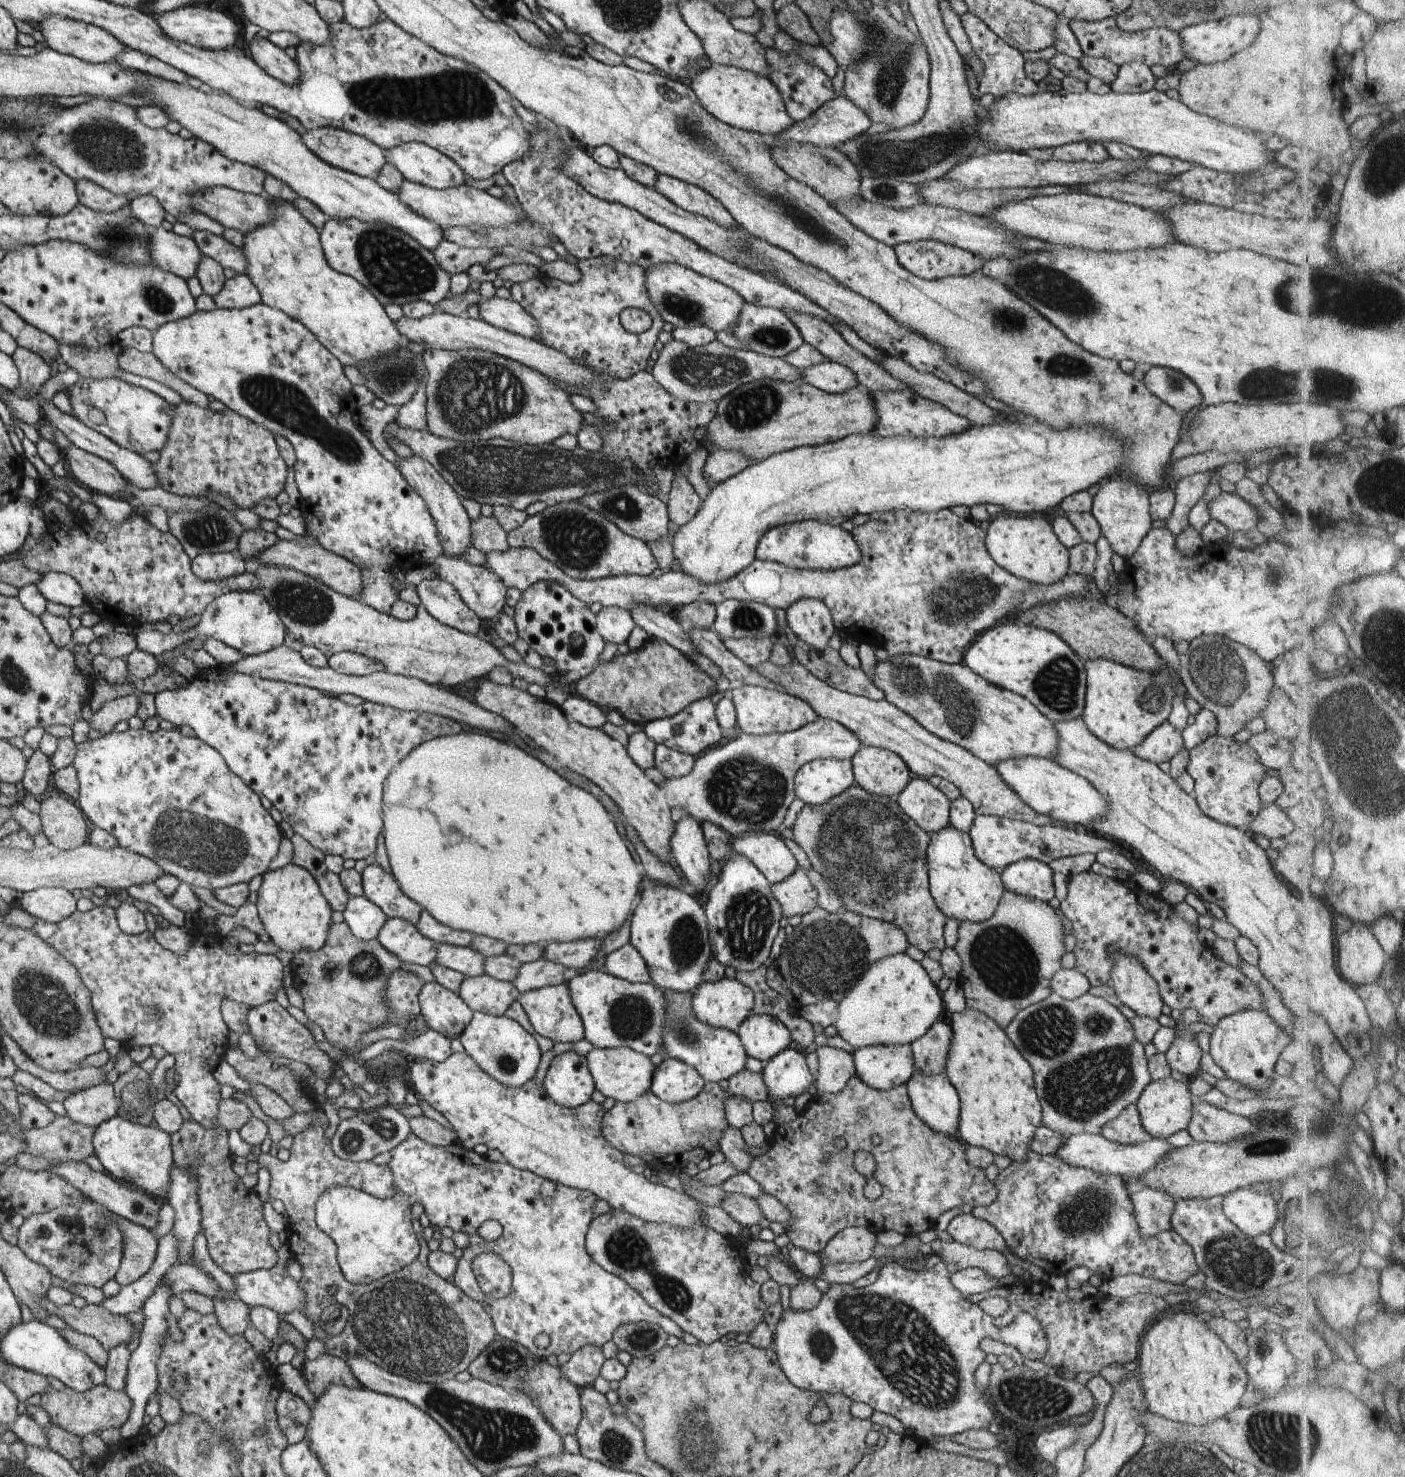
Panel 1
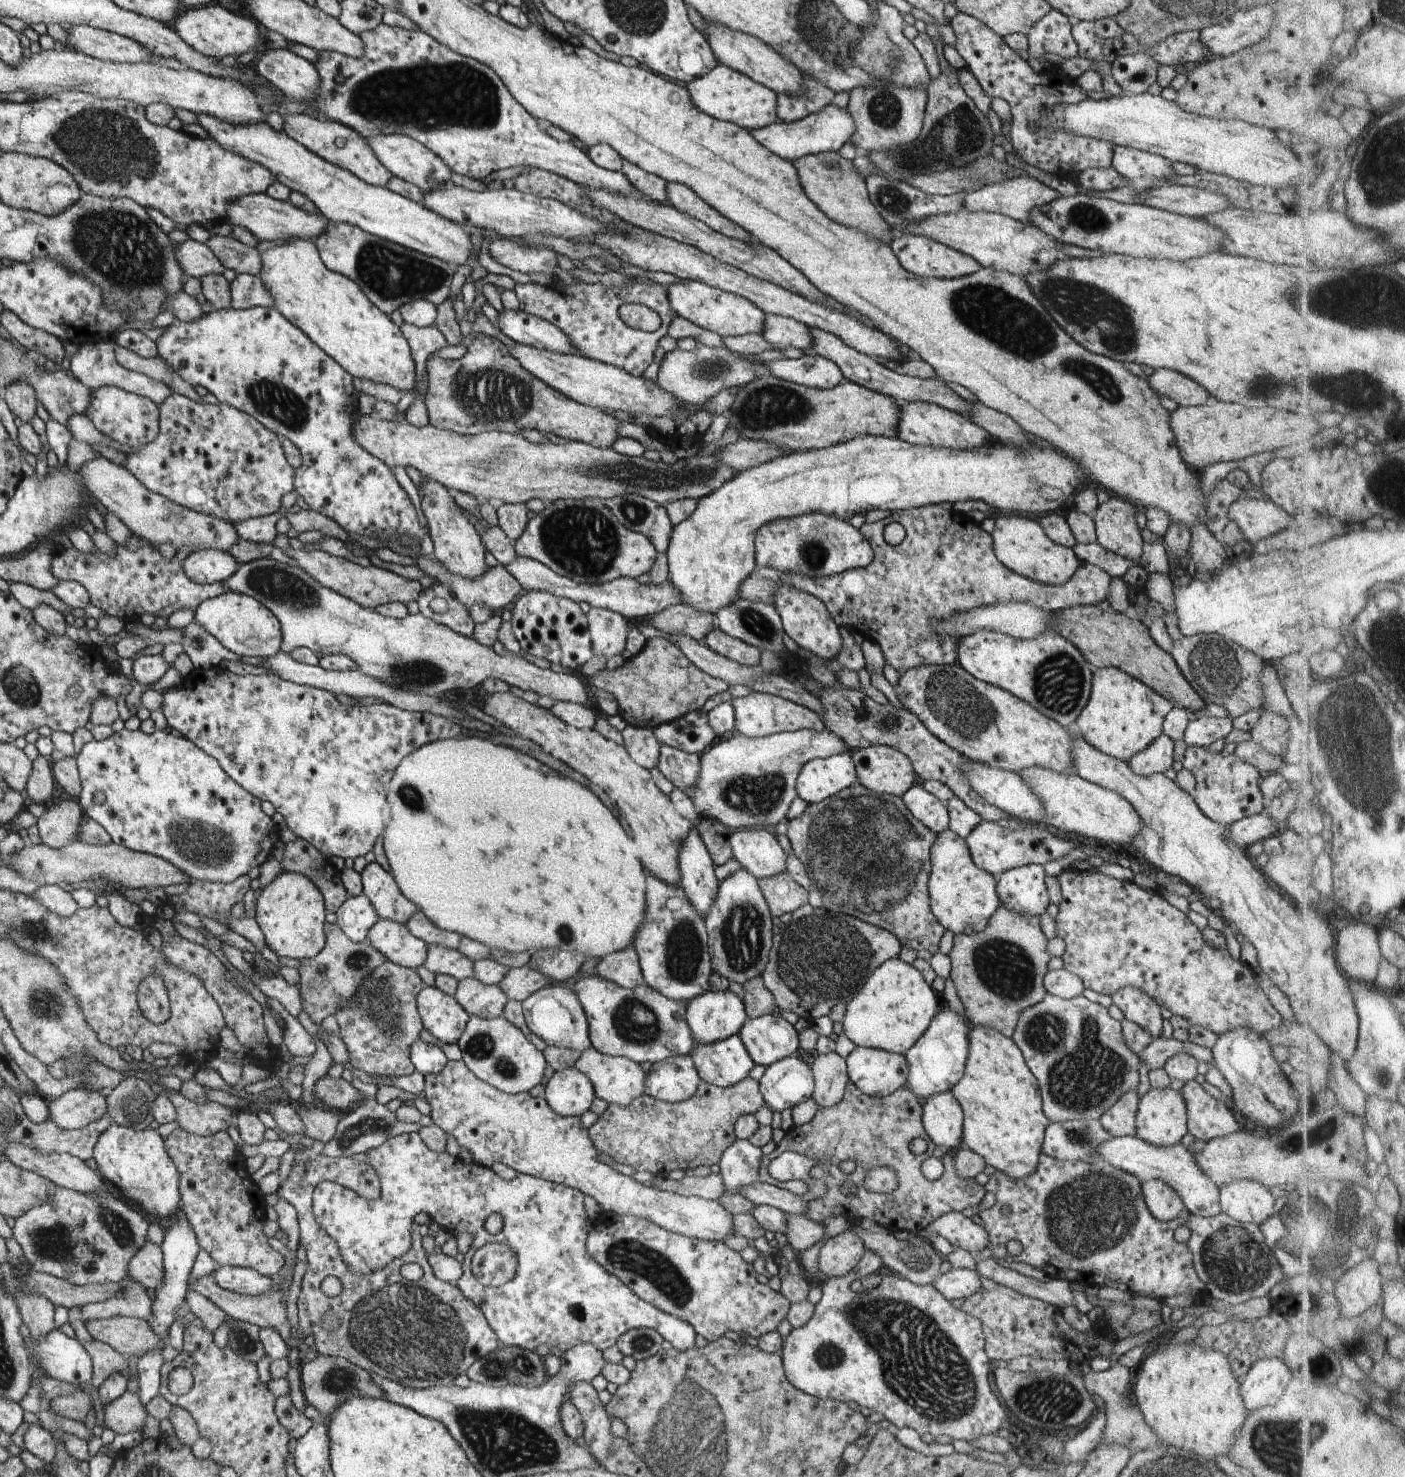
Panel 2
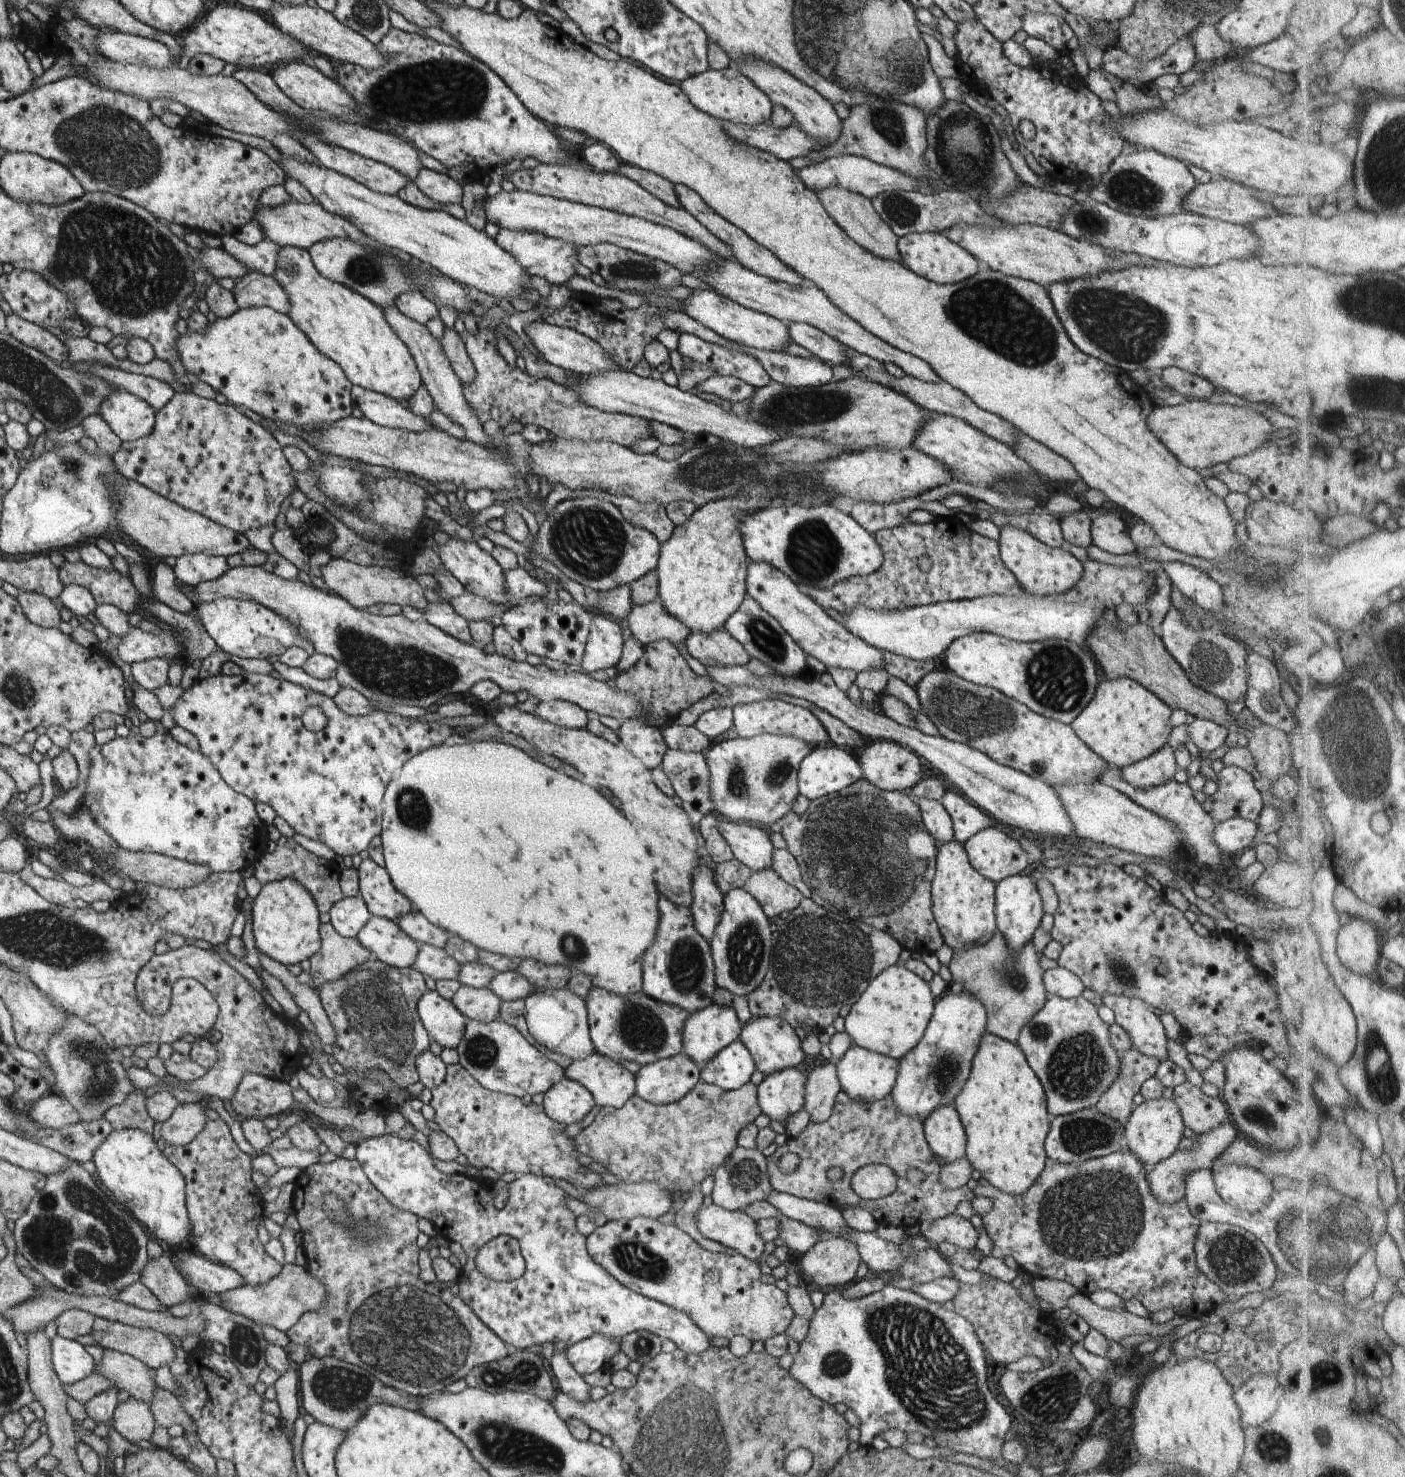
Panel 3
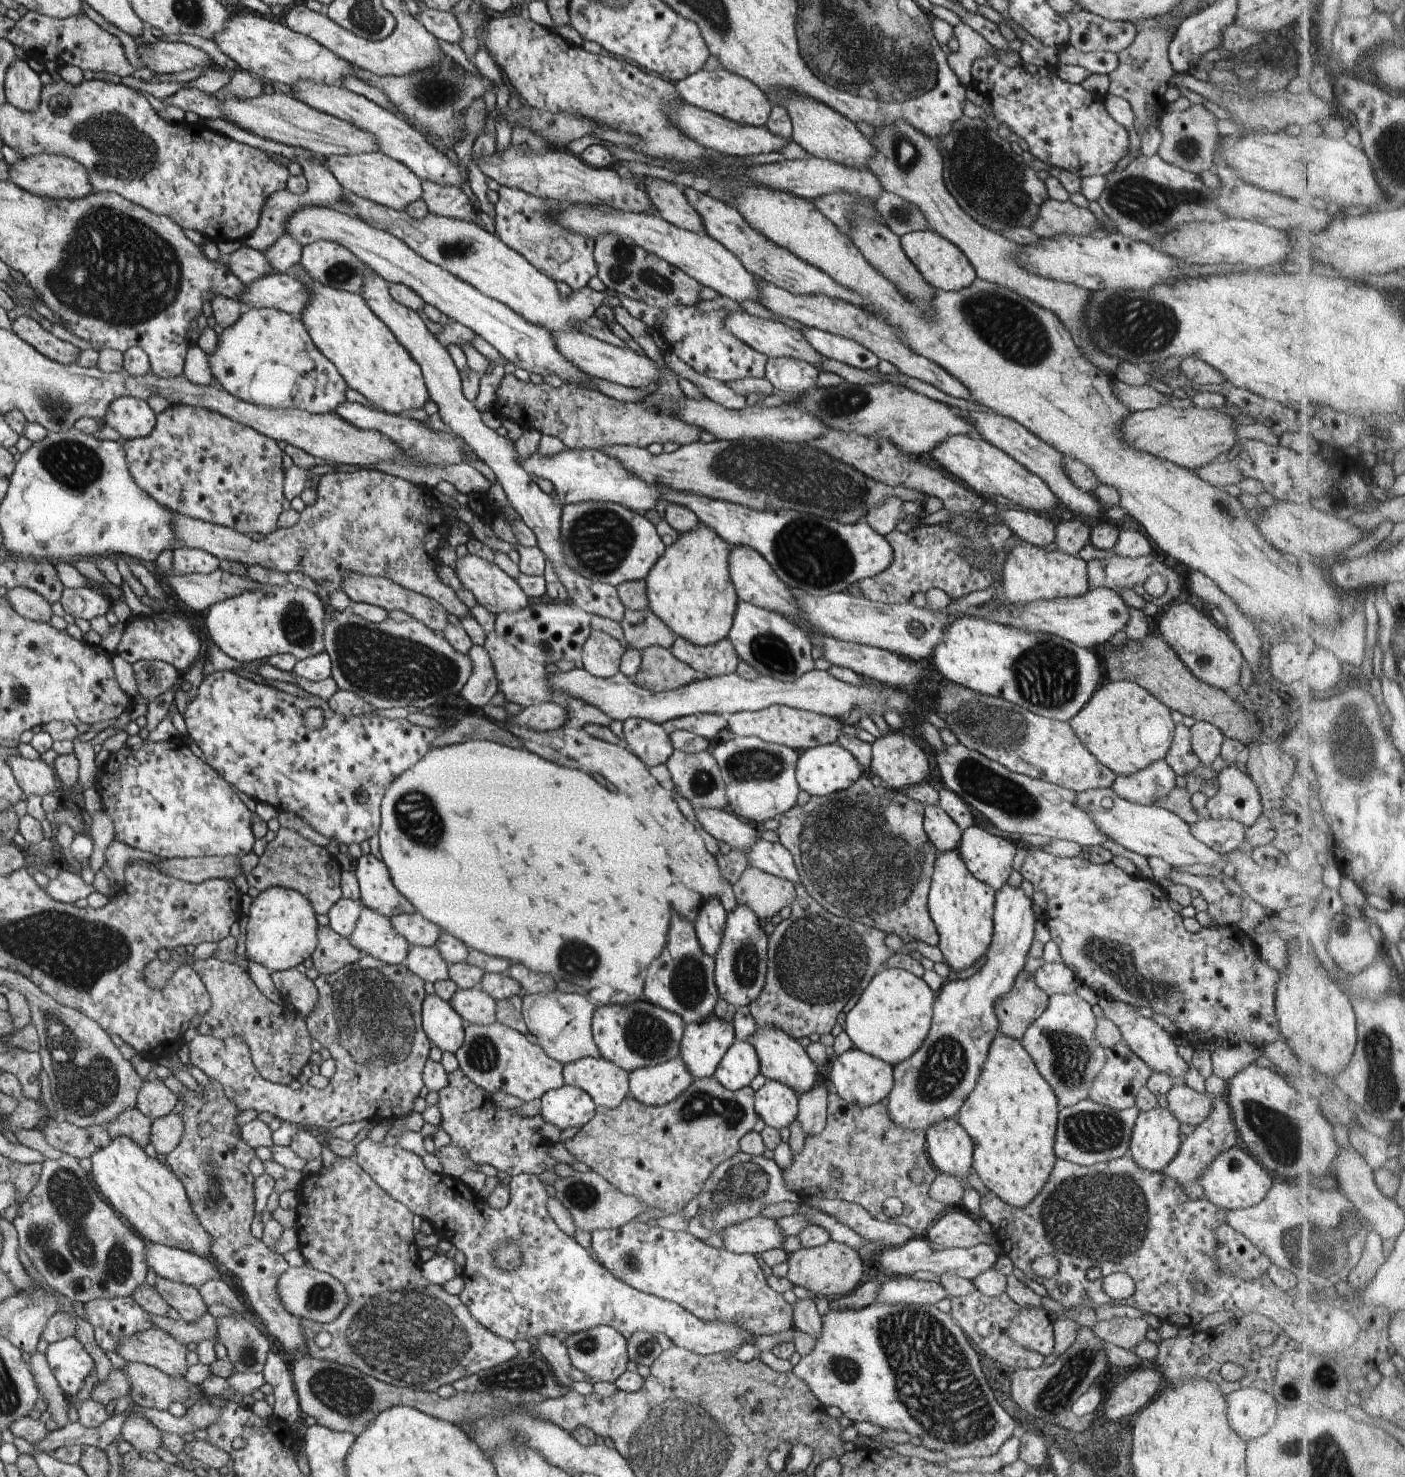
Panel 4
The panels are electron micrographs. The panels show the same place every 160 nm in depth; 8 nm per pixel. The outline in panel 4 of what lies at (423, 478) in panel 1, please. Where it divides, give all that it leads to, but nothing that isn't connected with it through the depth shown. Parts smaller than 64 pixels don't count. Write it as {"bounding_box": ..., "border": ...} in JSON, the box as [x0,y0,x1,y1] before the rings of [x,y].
{"bounding_box":[454,553,528,615],"border":[[[467,553],[465,556],[457,558],[454,570],[460,582],[466,587],[466,590],[472,592],[477,602],[496,615],[503,612],[516,612],[528,606],[528,596],[518,586],[516,579],[510,578],[495,562],[490,563],[480,556]]]}

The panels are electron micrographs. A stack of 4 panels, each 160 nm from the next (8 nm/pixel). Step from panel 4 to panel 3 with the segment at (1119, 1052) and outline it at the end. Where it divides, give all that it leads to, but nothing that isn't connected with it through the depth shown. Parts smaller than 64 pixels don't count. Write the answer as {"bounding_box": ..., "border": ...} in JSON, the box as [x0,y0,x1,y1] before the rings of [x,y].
{"bounding_box":[1096,1048,1160,1125],"border":[[[1134,1048],[1122,1053],[1120,1060],[1117,1080],[1100,1097],[1096,1107],[1103,1115],[1125,1125],[1132,1114],[1134,1096],[1146,1080],[1155,1076],[1160,1060]]]}

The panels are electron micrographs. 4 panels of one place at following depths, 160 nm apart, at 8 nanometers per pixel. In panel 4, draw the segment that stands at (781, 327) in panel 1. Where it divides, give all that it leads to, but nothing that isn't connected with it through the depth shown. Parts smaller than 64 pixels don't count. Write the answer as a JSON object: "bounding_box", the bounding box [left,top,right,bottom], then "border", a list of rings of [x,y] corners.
{"bounding_box":[801,327,881,371],"border":[[[806,327],[801,330],[801,333],[822,357],[843,362],[863,371],[871,371],[877,368],[878,363],[881,361],[867,348],[846,337],[814,327]]]}

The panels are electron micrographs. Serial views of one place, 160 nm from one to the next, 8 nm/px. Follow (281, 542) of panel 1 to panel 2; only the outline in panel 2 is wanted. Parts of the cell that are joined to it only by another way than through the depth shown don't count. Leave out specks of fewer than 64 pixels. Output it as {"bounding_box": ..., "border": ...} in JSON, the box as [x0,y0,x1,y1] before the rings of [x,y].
{"bounding_box":[284,548,422,610],"border":[[[288,548],[284,553],[294,560],[297,564],[296,566],[301,567],[302,570],[317,579],[322,586],[335,590],[338,594],[345,595],[360,606],[369,609],[376,610],[377,606],[385,605],[386,603],[403,602],[408,604],[408,602],[417,600],[421,596],[422,585],[420,585],[419,581],[405,579],[392,571],[381,569],[374,565],[372,567],[364,567],[319,549],[306,552],[303,549]]]}

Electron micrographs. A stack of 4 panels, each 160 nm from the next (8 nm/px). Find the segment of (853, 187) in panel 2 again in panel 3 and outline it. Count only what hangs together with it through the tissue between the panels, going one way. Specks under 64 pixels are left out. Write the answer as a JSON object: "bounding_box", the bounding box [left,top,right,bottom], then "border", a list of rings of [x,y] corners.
{"bounding_box":[815,185,902,263],"border":[[[830,185],[815,193],[820,199],[822,206],[826,209],[826,212],[854,242],[857,242],[862,248],[869,250],[873,255],[885,259],[894,259],[902,263],[897,247],[899,237],[880,218],[869,198],[866,198],[863,194],[852,192],[840,185]]]}

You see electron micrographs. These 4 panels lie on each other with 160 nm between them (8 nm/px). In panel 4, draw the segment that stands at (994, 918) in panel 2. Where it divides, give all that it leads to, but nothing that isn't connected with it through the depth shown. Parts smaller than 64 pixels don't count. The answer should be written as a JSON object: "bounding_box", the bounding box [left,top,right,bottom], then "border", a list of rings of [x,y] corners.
{"bounding_box":[994,971,1049,1041],"border":[[[1020,971],[1014,986],[994,1001],[999,1033],[1021,1041],[1030,1023],[1046,1010],[1048,1001],[1049,994],[1036,984],[1035,978]]]}

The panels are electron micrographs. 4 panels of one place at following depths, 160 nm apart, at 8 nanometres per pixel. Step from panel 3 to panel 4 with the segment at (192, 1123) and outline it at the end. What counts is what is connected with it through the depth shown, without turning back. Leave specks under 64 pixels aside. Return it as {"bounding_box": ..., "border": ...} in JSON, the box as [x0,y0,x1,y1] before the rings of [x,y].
{"bounding_box":[151,1114,185,1154],"border":[[[179,1114],[154,1119],[151,1124],[151,1143],[160,1154],[168,1154],[176,1149],[185,1133],[185,1124]]]}

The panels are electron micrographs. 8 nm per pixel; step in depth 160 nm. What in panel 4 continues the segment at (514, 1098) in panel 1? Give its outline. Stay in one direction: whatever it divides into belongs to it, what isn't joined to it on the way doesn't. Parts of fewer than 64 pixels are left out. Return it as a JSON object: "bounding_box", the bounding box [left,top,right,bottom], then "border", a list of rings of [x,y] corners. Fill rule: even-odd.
{"bounding_box":[437,1068,786,1254],"border":[[[460,1068],[448,1073],[447,1077],[448,1084],[438,1091],[437,1107],[441,1112],[441,1128],[451,1136],[458,1150],[464,1148],[477,1165],[491,1164],[496,1170],[512,1177],[522,1173],[539,1175],[546,1170],[554,1170],[558,1162],[549,1156],[550,1140],[540,1133],[539,1126],[546,1122],[541,1114],[522,1117],[512,1109],[499,1107]],[[758,1215],[740,1222],[732,1223],[724,1227],[718,1234],[724,1243],[724,1248],[736,1254],[762,1254],[770,1249],[784,1248],[782,1240],[786,1237],[780,1230],[775,1219],[769,1219]]]}

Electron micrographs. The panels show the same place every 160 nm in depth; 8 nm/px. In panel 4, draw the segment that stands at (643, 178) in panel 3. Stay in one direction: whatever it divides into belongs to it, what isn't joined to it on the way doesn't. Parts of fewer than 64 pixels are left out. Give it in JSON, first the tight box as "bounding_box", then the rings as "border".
{"bounding_box":[644,178,705,233],"border":[[[644,178],[647,195],[659,216],[670,224],[695,233],[705,233],[702,217],[674,183],[665,179]]]}

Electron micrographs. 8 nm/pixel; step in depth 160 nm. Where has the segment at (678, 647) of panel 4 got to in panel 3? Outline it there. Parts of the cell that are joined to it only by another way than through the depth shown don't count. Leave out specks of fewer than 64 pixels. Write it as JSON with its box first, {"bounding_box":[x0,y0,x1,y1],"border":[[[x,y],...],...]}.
{"bounding_box":[685,628,751,668],"border":[[[725,628],[712,631],[711,633],[705,633],[702,631],[694,631],[689,634],[689,637],[685,640],[688,652],[699,660],[706,668],[716,665],[746,665],[751,659],[748,651],[736,640]]]}

